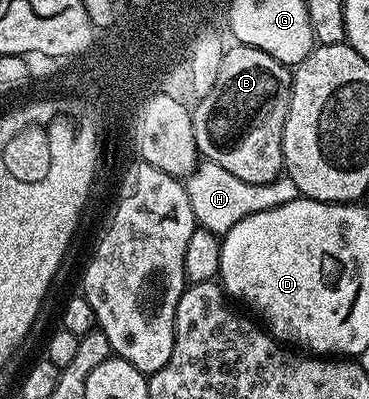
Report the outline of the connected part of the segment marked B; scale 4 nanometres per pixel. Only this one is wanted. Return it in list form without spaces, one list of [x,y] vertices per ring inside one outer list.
[[[233,45],[226,50],[211,93],[192,108],[193,136],[202,160],[223,165],[243,181],[269,183],[282,174],[283,125],[289,108],[293,76],[290,68],[254,47]]]

